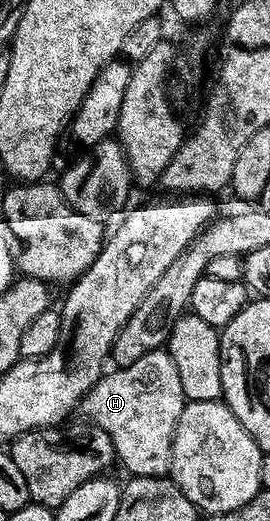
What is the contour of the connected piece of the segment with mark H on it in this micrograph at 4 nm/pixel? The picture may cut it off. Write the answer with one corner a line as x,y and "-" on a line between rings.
165,348
157,349
152,351
148,355
140,355
140,359
136,359
136,363
131,365
124,365
113,370
115,373
110,373
111,371
103,372
103,375
99,381
94,384
94,386
86,392
86,396
83,397
81,401
81,408
84,410
86,408
86,413
93,424
98,425
104,432
108,435
108,439
112,439
114,444
114,452
116,454
117,460
122,461
122,465
127,469
127,474
136,477
165,477
170,472
170,451
172,449
172,439
174,438
174,432
176,431
176,423
180,419
180,411
186,406
187,399
184,395
184,391
180,387
180,375
176,372
176,365
172,363
169,352

